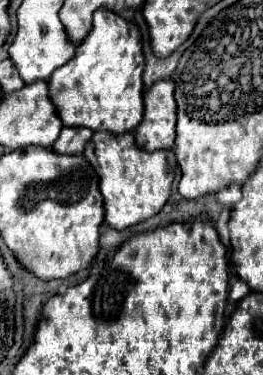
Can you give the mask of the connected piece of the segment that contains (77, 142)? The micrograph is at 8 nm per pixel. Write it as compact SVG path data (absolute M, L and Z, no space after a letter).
M63 127L61 135L53 143L51 151L59 155L81 155L85 149L85 143L91 139L93 131L83 127Z

